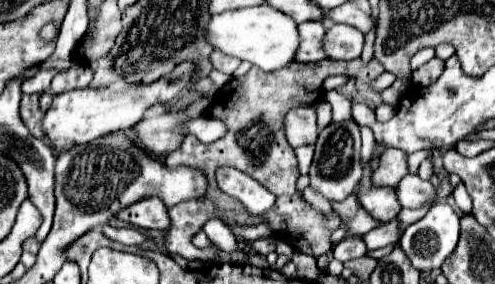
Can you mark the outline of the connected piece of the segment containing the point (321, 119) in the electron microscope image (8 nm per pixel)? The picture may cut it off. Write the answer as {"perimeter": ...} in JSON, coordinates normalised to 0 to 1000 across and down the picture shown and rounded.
{"perimeter":[[[648,352],[640,366],[640,437],[644,437],[644,458],[653,458],[665,430],[669,430],[669,373],[657,352]]]}

